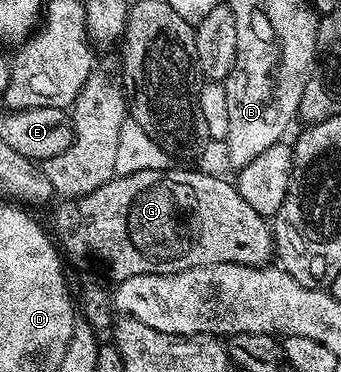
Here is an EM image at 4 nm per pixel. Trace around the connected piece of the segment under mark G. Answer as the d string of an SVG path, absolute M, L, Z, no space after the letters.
M172 166L115 176L100 186L100 190L92 190L77 198L66 198L70 200L64 201L54 212L53 232L65 259L78 264L91 252L115 272L115 277L124 280L136 274L176 274L213 264L247 264L253 268L269 265L276 249L267 217L256 214L256 210L240 198L237 187L231 181L229 184L206 172L189 172L186 169L189 167L178 167L182 168Z

